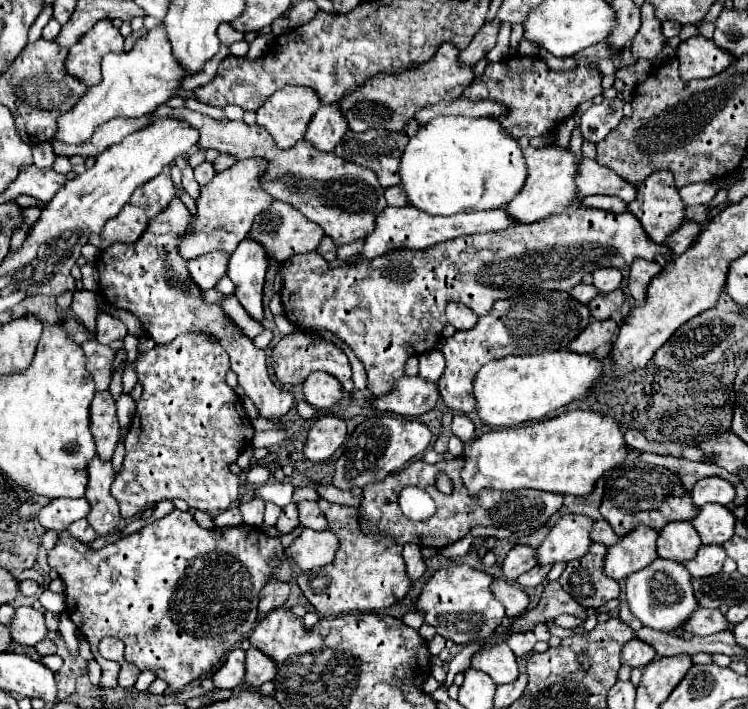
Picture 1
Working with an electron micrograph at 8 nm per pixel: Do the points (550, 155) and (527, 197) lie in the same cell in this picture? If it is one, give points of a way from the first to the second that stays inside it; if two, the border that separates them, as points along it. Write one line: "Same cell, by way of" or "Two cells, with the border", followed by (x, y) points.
Same cell, by way of (543, 179)

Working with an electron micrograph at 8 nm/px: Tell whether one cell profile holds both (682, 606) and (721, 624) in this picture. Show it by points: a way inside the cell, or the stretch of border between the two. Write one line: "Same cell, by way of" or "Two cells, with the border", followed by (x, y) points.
Two cells, with the border (676, 634), (677, 631), (679, 631), (679, 629), (681, 629), (681, 627), (683, 627), (683, 625), (688, 621), (688, 618), (699, 607)

